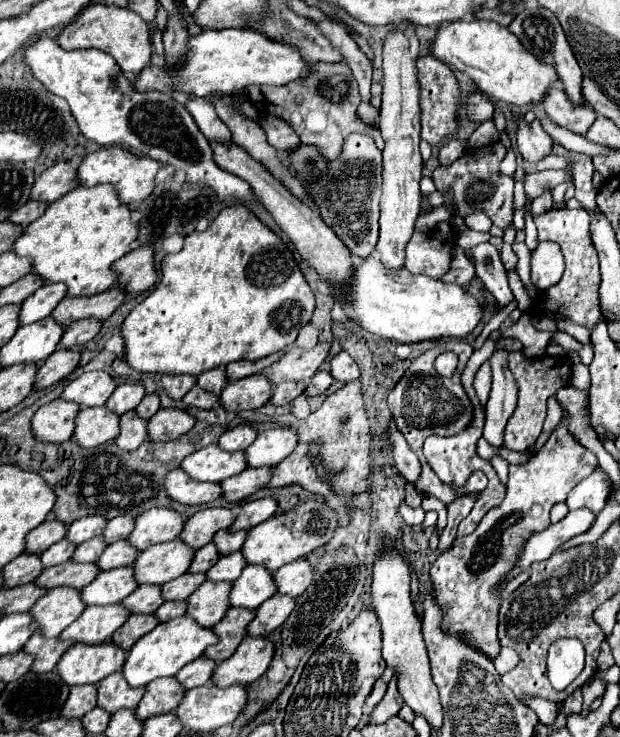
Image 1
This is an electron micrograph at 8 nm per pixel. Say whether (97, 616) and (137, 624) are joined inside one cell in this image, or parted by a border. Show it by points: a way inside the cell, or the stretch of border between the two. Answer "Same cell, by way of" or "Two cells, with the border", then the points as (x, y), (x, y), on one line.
Two cells, with the border (110, 640), (110, 637), (112, 637), (114, 631), (116, 631), (118, 627), (121, 627), (128, 620), (128, 617), (131, 614)

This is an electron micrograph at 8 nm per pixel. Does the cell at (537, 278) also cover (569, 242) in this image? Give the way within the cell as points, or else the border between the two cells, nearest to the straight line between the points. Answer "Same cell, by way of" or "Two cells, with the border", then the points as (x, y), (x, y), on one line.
Two cells, with the border (540, 240), (550, 240), (560, 244), (560, 249), (565, 259), (565, 269), (560, 281), (552, 285), (552, 287), (543, 290)

